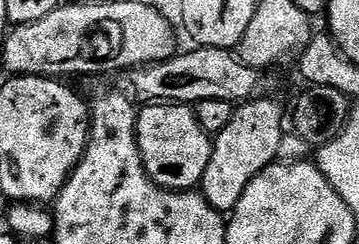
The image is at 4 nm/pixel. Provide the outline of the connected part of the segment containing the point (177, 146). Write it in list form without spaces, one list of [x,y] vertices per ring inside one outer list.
[[[147,104],[138,111],[135,134],[139,138],[139,151],[147,174],[158,186],[166,190],[182,190],[191,192],[202,183],[203,173],[209,164],[209,156],[213,149],[212,135],[205,133],[197,120],[194,109],[187,104]]]

